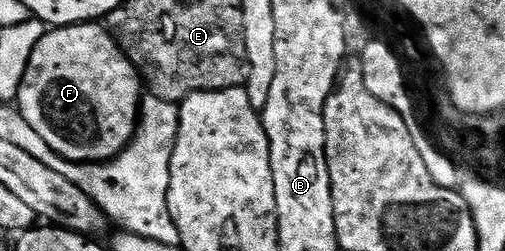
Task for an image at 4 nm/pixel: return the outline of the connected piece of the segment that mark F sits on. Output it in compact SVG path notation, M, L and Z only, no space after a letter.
M81 22L77 26L57 26L43 33L41 40L37 40L37 44L33 48L33 56L29 56L29 68L25 68L25 76L21 80L17 108L25 116L29 128L33 128L33 132L37 132L37 136L41 136L41 140L45 140L45 144L49 144L49 148L60 154L65 160L70 162L109 162L131 143L135 127L139 125L141 79L139 73L135 71L134 64L127 59L125 52L116 44L114 36L107 31L106 25Z

